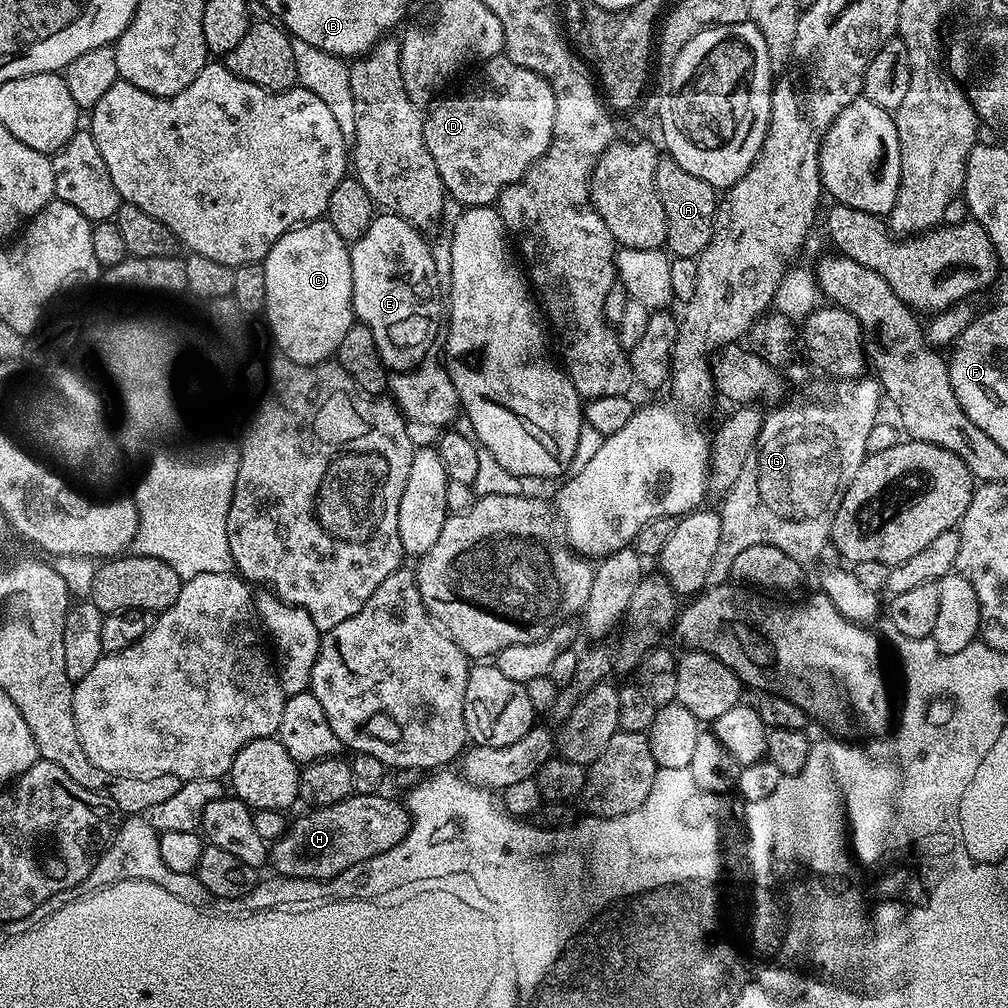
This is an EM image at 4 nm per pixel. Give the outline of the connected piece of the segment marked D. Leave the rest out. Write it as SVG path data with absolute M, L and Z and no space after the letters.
M503 54L489 56L481 64L484 65L469 78L465 88L460 88L449 96L441 95L427 109L424 118L426 150L430 150L434 166L438 166L445 193L451 199L453 196L460 206L469 208L495 205L502 190L521 180L526 170L530 170L530 166L534 166L534 162L538 162L538 158L546 154L554 138L556 99L548 80L534 74L534 70L526 70L526 66L518 66L518 62Z

